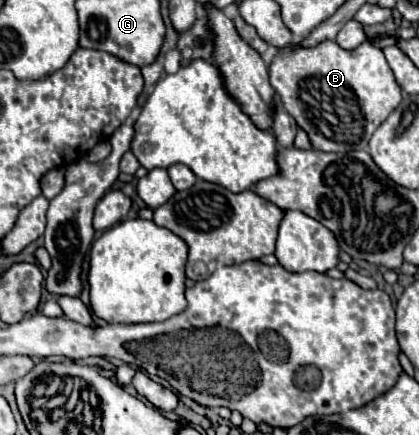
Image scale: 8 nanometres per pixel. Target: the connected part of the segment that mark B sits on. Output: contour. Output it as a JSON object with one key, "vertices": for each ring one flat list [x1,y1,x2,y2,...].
{"vertices":[[322,42,314,48,288,46,278,50,268,68,270,68,270,84,278,92,286,112,294,116,296,124,308,134,312,148,322,152,368,150,366,144,374,134,374,130,402,102,402,88,398,86,382,50,372,46,370,42,364,42,354,50,344,50,336,42]]}

